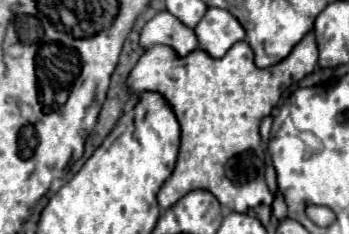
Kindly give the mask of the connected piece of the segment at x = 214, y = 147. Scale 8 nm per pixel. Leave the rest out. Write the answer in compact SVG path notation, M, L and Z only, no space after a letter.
M310 31L304 35L304 39L292 49L288 55L288 61L280 61L268 69L258 69L254 65L252 49L246 41L234 43L228 53L220 59L210 57L202 49L194 49L186 57L180 57L172 47L168 45L154 45L146 49L146 53L140 57L136 67L132 69L128 77L128 89L134 91L160 91L166 101L172 105L178 123L182 127L182 145L178 153L178 161L174 167L174 173L164 181L162 189L158 191L158 203L160 207L168 209L176 199L184 197L192 189L206 189L212 191L212 195L228 209L236 213L246 213L248 209L258 207L260 203L270 205L272 193L266 187L264 181L264 147L258 133L258 127L266 115L272 113L272 109L278 105L282 97L282 89L288 87L288 77L292 79L292 85L302 81L308 73L316 69L318 63L318 49L314 33Z

